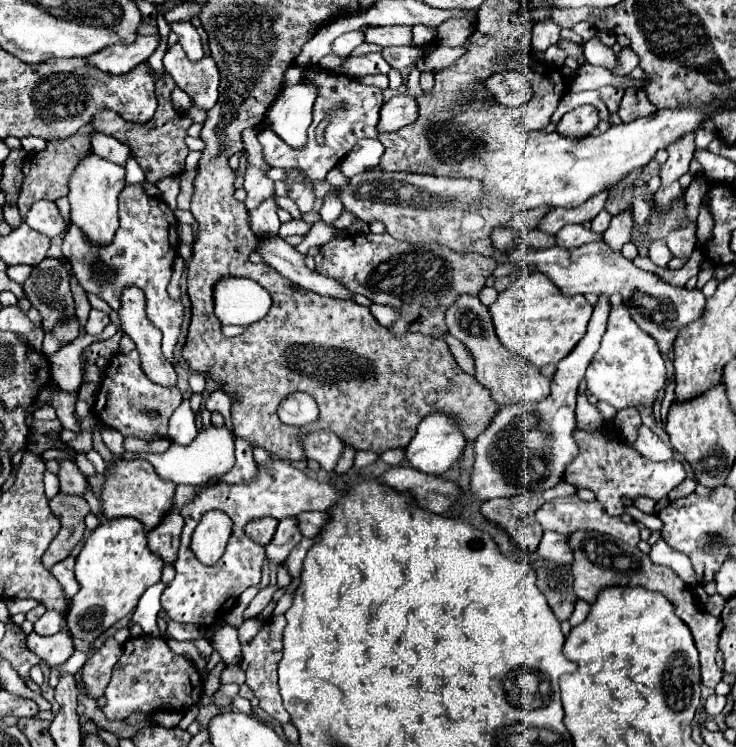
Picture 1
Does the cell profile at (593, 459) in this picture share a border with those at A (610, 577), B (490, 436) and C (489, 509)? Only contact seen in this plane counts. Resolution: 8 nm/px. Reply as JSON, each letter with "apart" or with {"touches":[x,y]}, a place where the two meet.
{"A":"apart","B":{"touches":[574,457]},"C":{"touches":[570,483]}}

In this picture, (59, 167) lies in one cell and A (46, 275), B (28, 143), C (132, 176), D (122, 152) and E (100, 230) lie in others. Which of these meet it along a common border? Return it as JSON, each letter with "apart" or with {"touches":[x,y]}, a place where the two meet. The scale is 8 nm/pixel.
{"A":"apart","B":{"touches":[39,150]},"C":"apart","D":{"touches":[90,140]},"E":{"touches":[71,172]}}

